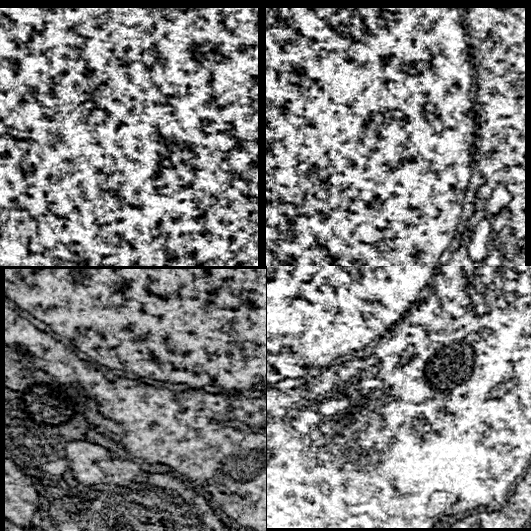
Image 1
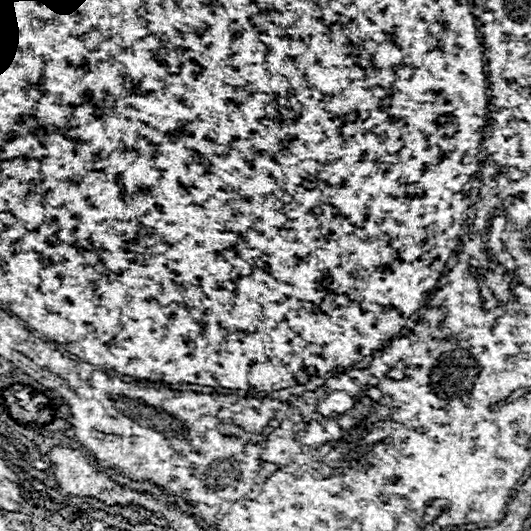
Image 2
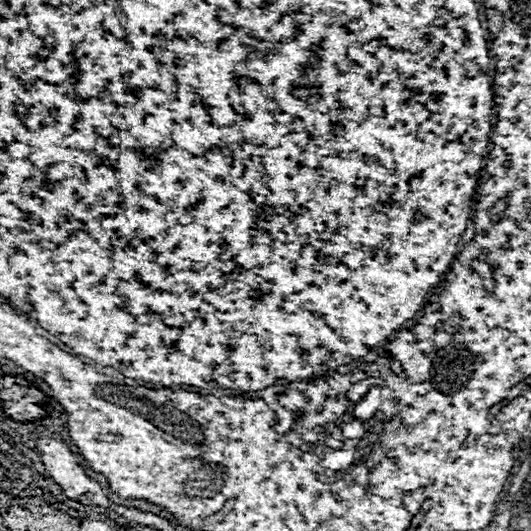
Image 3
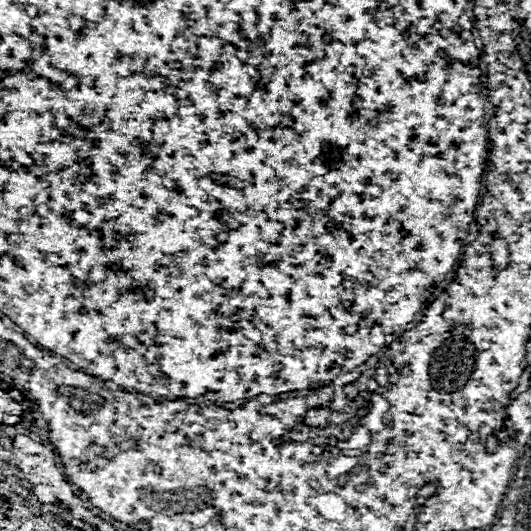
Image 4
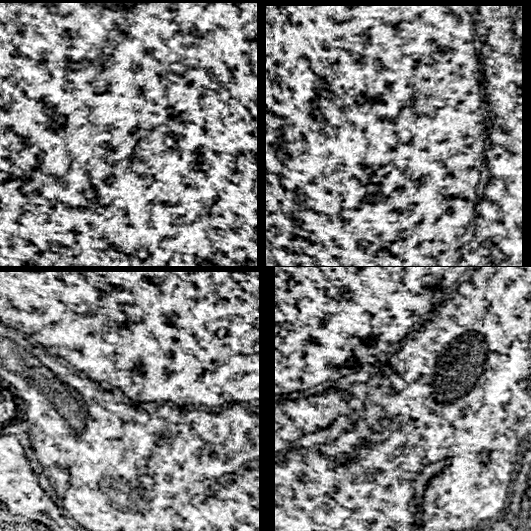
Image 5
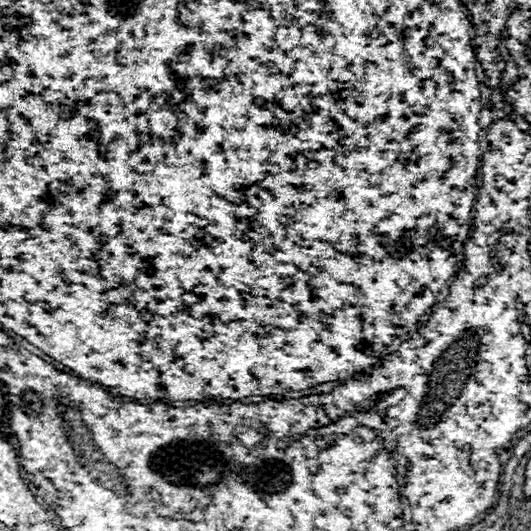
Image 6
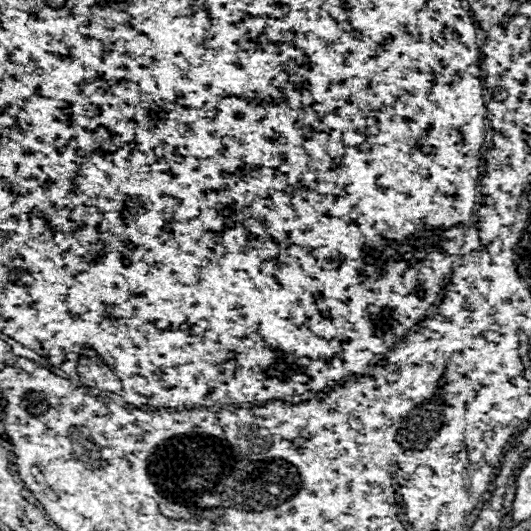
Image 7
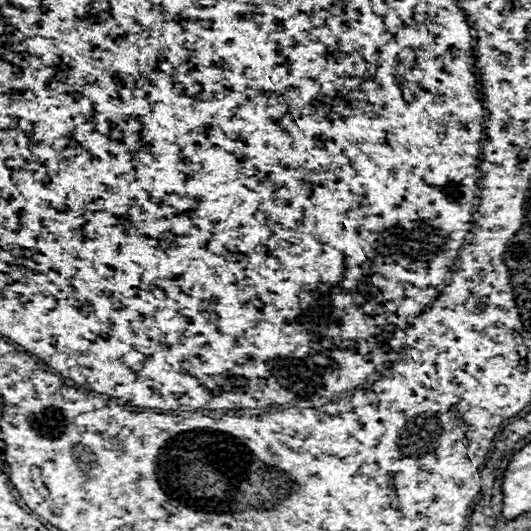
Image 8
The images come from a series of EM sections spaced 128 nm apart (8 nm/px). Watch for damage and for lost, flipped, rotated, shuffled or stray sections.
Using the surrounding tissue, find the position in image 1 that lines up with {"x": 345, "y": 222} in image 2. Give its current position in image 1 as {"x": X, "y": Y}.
{"x": 335, "y": 227}

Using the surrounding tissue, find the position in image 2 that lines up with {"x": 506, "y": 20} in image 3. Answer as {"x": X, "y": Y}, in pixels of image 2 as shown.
{"x": 501, "y": 25}

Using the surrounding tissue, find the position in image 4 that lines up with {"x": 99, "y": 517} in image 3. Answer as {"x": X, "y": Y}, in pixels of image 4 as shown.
{"x": 92, "y": 520}

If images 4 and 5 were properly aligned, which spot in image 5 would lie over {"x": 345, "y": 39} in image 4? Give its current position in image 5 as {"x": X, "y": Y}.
{"x": 326, "y": 47}

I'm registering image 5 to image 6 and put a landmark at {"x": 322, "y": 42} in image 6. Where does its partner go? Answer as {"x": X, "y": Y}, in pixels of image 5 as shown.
{"x": 302, "y": 46}

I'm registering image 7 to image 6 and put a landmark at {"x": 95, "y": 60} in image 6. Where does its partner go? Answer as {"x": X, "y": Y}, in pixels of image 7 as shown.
{"x": 94, "y": 60}

